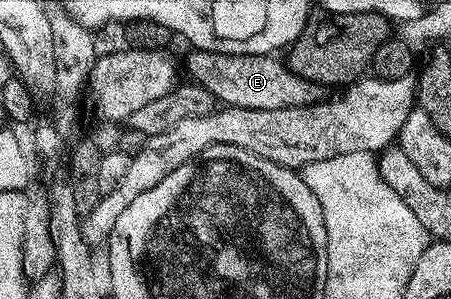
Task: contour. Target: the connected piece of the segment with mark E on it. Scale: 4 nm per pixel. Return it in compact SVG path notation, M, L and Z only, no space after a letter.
M202 48L190 53L188 79L210 92L214 101L230 108L283 110L304 104L316 104L322 99L322 85L299 78L282 61L280 64L276 55L240 56L208 52Z

